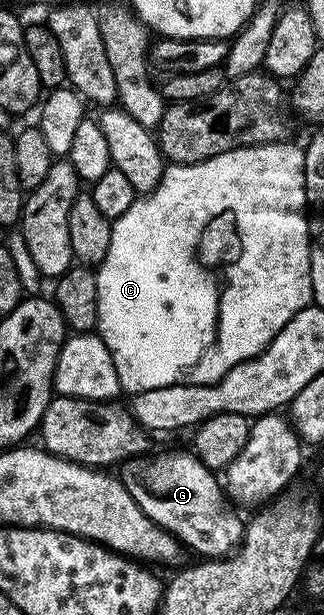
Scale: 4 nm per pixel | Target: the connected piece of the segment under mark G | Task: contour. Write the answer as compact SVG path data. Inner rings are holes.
M188 449L173 455L160 455L149 463L137 457L123 464L122 482L134 501L152 523L171 532L181 544L193 547L205 560L223 559L232 554L244 539L245 520L224 511L225 492L217 476Z

